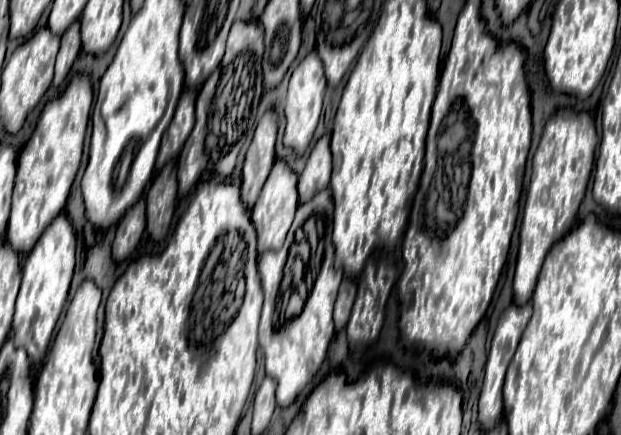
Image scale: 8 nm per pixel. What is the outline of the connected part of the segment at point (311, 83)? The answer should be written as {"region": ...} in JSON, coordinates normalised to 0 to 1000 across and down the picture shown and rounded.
{"region":[[[502,115],[470,166],[467,189],[464,189],[464,221],[461,221],[461,308],[457,308],[457,331],[470,336],[477,354],[486,354],[509,299],[512,271],[519,262],[519,225],[522,225],[522,202],[525,202],[525,179],[522,179],[522,156],[519,138],[512,133],[509,115]]]}

